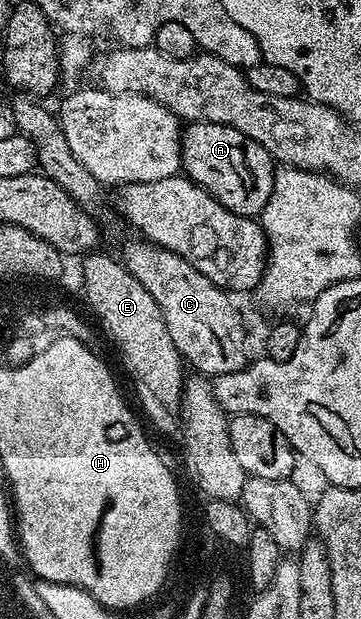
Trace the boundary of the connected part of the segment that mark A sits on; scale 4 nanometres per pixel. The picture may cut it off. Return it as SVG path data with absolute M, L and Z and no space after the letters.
M191 122L181 131L181 149L185 177L207 190L224 208L246 218L261 215L272 194L276 163L256 140L228 124Z

